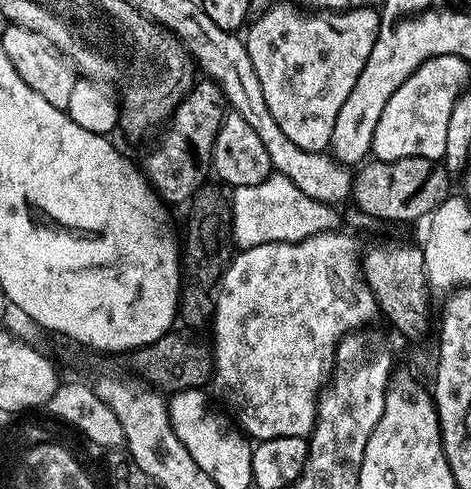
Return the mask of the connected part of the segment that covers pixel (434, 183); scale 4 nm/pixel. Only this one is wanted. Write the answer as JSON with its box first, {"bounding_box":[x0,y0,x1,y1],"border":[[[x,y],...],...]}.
{"bounding_box":[351,158,449,222],"border":[[[403,158],[393,162],[368,160],[355,171],[351,201],[356,202],[362,213],[384,222],[424,220],[438,208],[438,204],[449,198],[448,181],[448,171],[443,165],[434,165],[431,158]]]}

